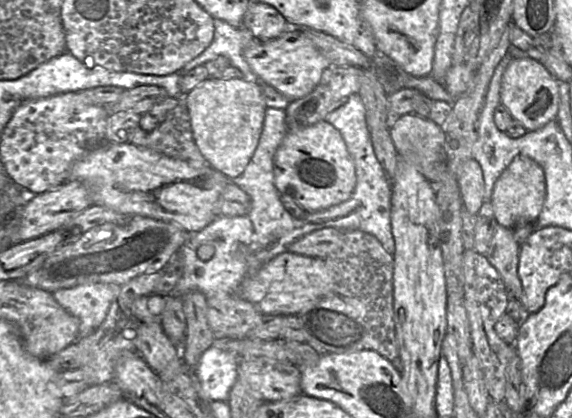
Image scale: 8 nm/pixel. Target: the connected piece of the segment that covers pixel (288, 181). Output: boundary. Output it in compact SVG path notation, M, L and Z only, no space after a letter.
M325 120L287 131L274 157L274 184L279 194L292 196L307 213L348 200L356 186L356 171L340 132Z

